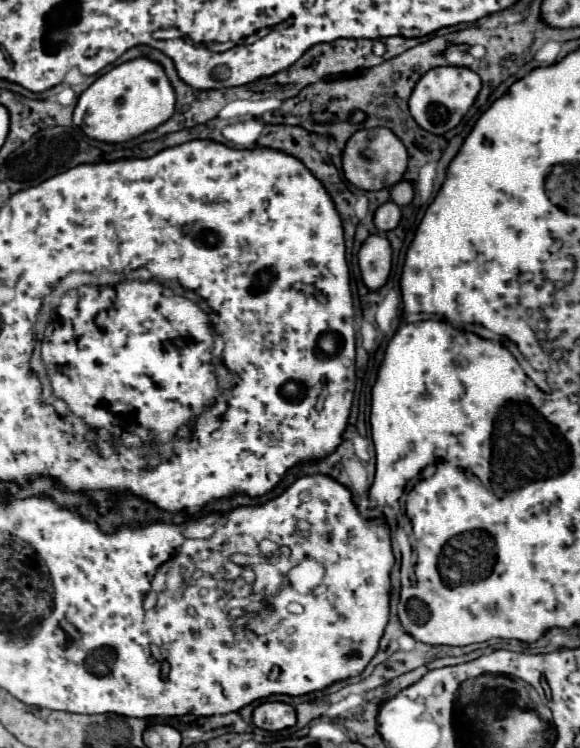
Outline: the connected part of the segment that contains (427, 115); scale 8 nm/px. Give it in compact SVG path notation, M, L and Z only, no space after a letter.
M456 66L434 68L434 70L428 70L416 82L412 96L408 100L410 114L424 130L432 134L444 134L454 126L458 126L458 122L464 118L468 108L474 104L478 92L480 92L480 76L470 68L456 68Z

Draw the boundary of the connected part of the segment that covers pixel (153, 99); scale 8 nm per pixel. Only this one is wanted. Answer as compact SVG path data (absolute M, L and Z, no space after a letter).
M134 58L102 74L84 90L74 108L74 124L94 140L126 142L154 130L174 114L174 90L164 68L150 58Z

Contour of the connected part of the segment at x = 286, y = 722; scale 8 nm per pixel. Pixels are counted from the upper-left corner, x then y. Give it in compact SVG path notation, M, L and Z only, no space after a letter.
M262 702L258 708L254 708L252 720L258 728L276 732L276 730L294 726L296 712L290 704L284 704L284 702Z

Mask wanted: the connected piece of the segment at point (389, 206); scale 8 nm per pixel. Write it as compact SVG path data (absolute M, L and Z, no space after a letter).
M386 202L382 204L376 212L374 212L374 224L378 230L394 230L400 222L400 206L394 202Z

